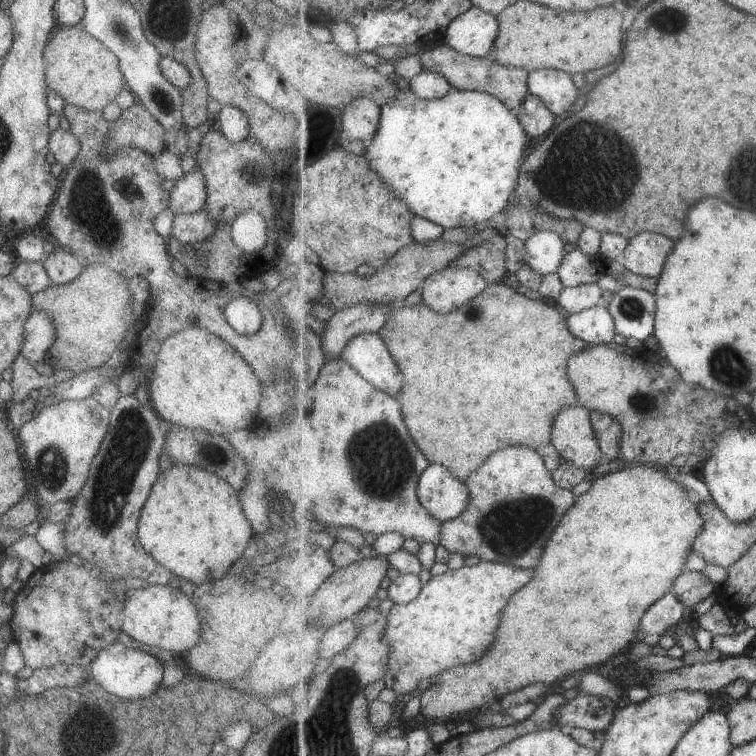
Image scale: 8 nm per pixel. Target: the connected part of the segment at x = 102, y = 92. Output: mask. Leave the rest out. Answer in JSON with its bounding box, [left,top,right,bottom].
[43,26,126,111]

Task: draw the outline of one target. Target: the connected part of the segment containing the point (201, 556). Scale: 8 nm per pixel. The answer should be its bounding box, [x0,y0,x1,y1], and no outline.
[136,464,255,585]

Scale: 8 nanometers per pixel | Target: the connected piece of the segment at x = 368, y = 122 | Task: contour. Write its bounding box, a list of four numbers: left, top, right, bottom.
[343,97,381,145]

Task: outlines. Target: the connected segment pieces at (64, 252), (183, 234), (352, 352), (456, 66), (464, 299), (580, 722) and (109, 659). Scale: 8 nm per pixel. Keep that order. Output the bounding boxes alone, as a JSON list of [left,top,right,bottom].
[[43,245,82,285],[171,208,215,244],[340,333,401,396],[421,42,530,111],[422,265,489,314],[555,692,617,732],[87,641,163,700]]

